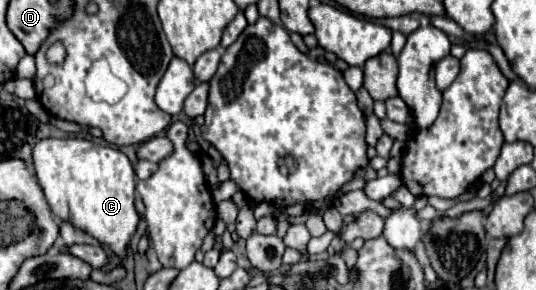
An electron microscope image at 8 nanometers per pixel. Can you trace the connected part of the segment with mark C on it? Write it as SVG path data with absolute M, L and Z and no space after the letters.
M46 138L36 144L32 156L40 186L58 220L70 222L90 234L124 260L128 242L140 222L140 214L134 206L136 176L128 156L118 148L100 146L86 138Z

